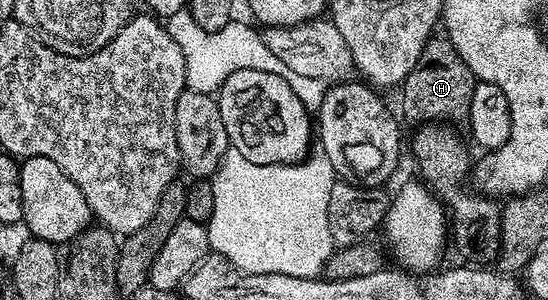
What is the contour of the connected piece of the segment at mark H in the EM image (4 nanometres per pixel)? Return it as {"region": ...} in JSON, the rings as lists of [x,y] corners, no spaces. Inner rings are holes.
{"region":[[[435,34],[421,50],[417,66],[403,80],[403,112],[412,120],[412,125],[449,124],[462,125],[469,114],[473,102],[473,90],[476,86],[474,74],[469,70],[465,58],[457,54],[453,42],[446,35]]]}

